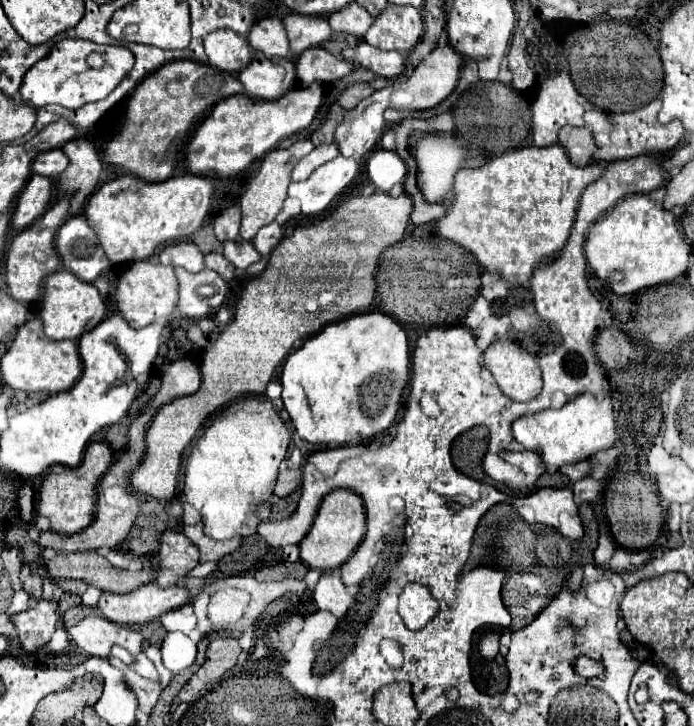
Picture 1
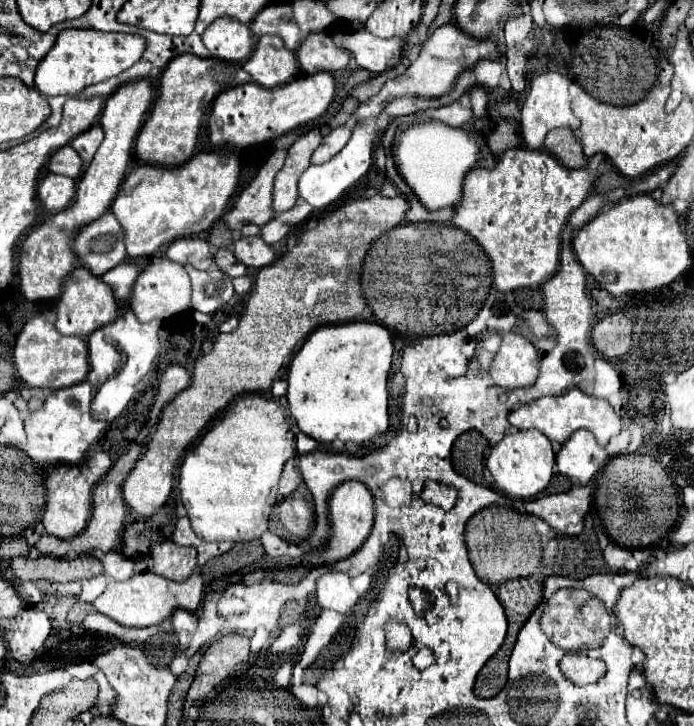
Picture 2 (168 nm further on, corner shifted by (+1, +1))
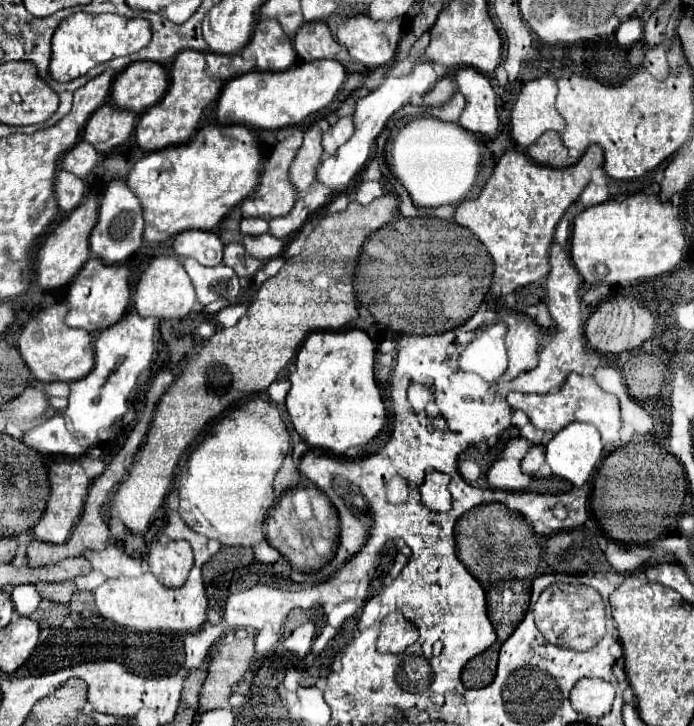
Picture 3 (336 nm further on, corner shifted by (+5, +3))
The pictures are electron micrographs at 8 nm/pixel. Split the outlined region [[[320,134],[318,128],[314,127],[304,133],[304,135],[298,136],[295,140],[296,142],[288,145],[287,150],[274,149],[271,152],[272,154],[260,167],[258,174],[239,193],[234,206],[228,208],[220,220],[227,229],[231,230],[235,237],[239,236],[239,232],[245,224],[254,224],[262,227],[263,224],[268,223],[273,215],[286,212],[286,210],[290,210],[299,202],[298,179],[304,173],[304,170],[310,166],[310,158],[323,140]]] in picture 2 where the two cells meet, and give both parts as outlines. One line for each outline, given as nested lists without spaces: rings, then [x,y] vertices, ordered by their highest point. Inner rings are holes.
[[[314,127],[304,135],[298,136],[292,145],[288,145],[284,165],[273,182],[271,202],[274,215],[290,210],[299,202],[298,179],[310,166],[310,158],[323,140],[320,134],[318,128]]]
[[[274,149],[271,153],[254,179],[239,193],[234,206],[228,208],[220,220],[235,237],[245,224],[262,227],[274,215],[271,202],[273,182],[284,165],[287,150]]]

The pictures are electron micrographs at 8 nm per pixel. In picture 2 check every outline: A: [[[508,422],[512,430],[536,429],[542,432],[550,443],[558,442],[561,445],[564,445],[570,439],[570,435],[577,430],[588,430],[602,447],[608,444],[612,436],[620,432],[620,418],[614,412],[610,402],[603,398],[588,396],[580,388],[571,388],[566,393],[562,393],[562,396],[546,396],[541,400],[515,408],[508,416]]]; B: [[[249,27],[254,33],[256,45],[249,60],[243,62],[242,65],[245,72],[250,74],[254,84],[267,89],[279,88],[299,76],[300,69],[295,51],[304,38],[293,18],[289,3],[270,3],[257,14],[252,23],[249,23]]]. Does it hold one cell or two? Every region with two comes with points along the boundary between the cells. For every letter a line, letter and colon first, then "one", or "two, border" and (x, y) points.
A: one
B: two, border (256, 40), (262, 35), (276, 35), (294, 53)

